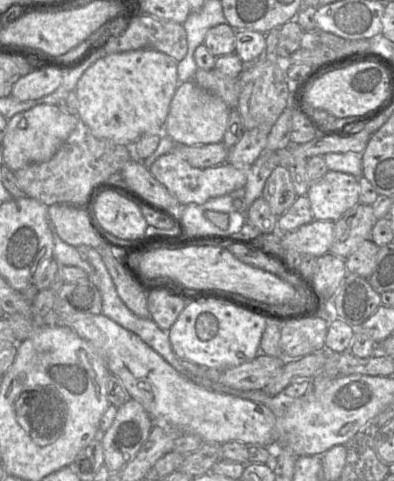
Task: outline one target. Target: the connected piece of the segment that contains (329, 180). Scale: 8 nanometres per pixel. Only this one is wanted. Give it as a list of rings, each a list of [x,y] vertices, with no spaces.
[[[329,170],[321,179],[310,184],[306,196],[314,220],[336,222],[360,203],[359,194],[358,178]]]

